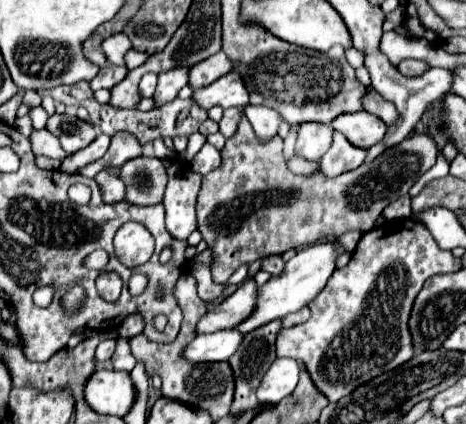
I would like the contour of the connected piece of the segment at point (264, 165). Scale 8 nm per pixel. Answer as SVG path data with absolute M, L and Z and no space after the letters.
M243 117L237 133L227 139L225 147L221 149L221 155L221 167L203 177L201 193L197 199L197 229L207 241L207 247L213 251L211 273L217 283L225 283L241 265L249 265L267 255L281 255L289 249L313 245L327 237L339 237L353 229L361 233L371 231L383 209L397 201L401 195L407 195L411 185L435 165L437 145L429 135L419 133L391 149L385 149L377 159L363 163L353 171L341 173L339 177L327 177L321 173L321 169L311 175L293 175L285 165L283 139L275 135L269 143L261 143L255 137L251 123Z

